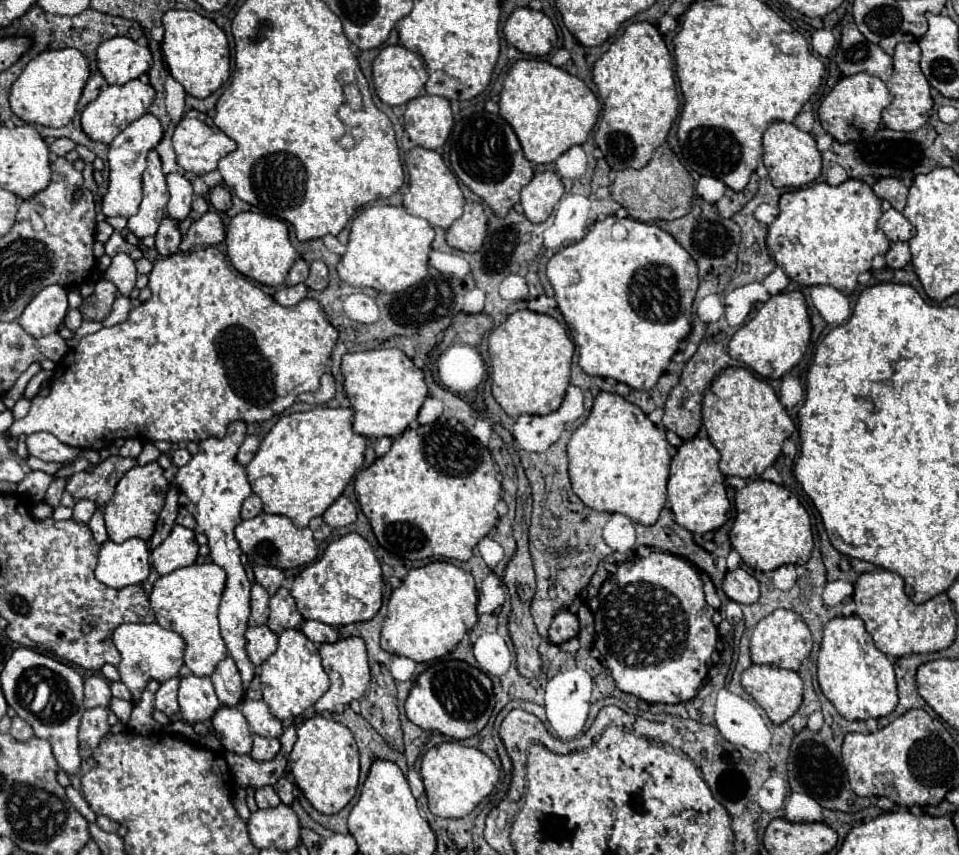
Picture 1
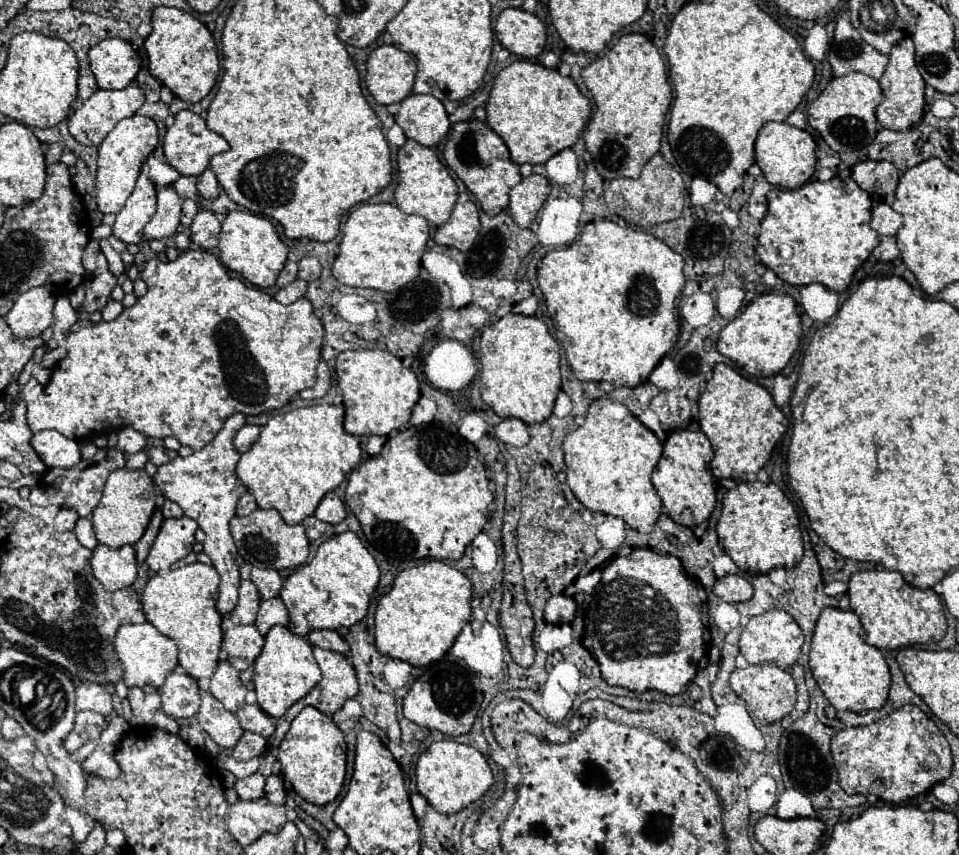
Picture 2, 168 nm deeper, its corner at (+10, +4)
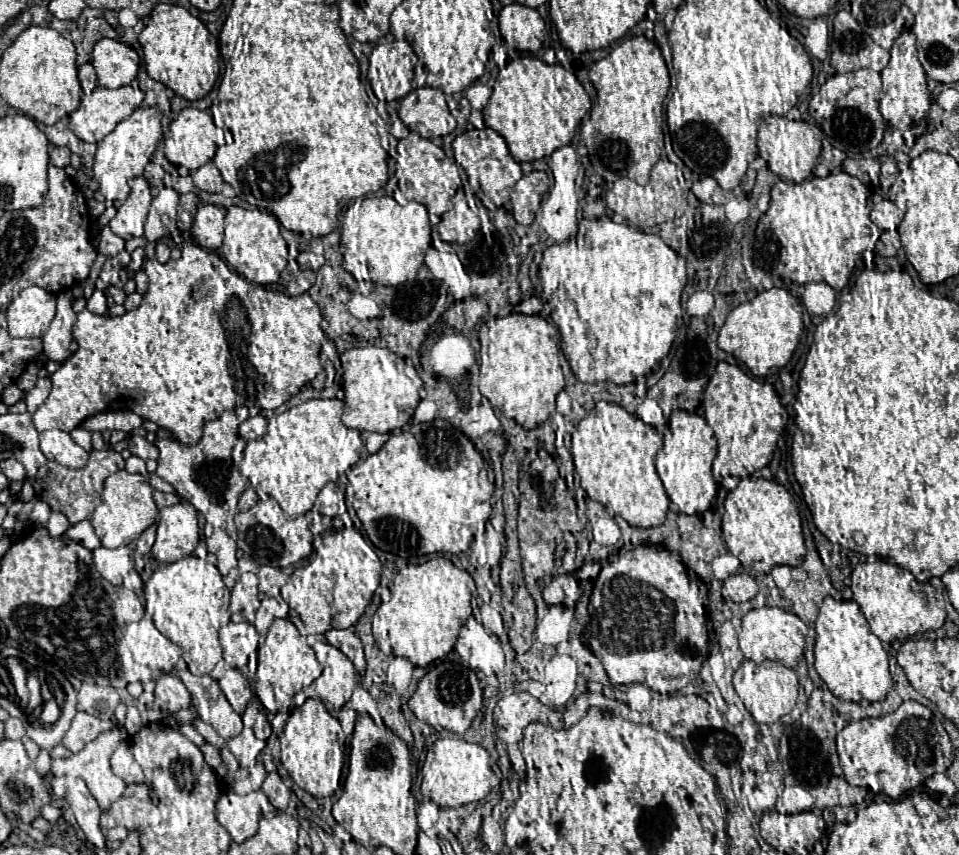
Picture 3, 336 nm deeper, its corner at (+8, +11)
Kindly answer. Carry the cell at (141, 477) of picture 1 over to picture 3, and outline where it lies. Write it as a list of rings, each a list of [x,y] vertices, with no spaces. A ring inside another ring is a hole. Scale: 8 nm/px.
[[[118,470],[110,474],[104,482],[104,492],[102,492],[102,502],[94,510],[90,522],[102,540],[102,546],[106,548],[120,548],[136,542],[140,534],[152,526],[158,518],[158,508],[152,498],[152,486],[148,484],[148,478],[142,474],[130,474],[126,470]]]

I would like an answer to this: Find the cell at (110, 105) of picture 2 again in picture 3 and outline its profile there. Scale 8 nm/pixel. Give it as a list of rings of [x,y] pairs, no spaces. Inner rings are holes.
[[[130,82],[128,86],[120,86],[116,90],[110,90],[110,88],[102,88],[102,86],[96,86],[94,88],[94,94],[90,96],[84,96],[82,102],[80,102],[80,108],[76,112],[70,114],[70,126],[74,130],[74,134],[84,140],[84,142],[100,142],[106,134],[110,134],[118,122],[126,120],[134,108],[138,108],[144,100],[144,92],[140,90],[138,82]]]

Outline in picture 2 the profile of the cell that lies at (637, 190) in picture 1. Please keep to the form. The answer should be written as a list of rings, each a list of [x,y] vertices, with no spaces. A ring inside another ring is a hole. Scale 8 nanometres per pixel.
[[[656,153],[642,169],[642,175],[638,179],[628,179],[628,177],[618,177],[608,183],[608,189],[604,193],[606,207],[620,217],[626,219],[627,225],[639,229],[648,229],[650,225],[662,223],[662,221],[672,221],[678,219],[684,207],[682,199],[684,191],[684,181],[682,175],[676,173],[674,165],[666,163],[662,153]]]

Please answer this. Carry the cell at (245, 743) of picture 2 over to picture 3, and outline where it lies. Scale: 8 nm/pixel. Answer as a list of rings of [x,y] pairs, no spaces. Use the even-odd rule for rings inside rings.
[[[244,728],[238,736],[228,740],[228,748],[230,752],[236,756],[236,760],[240,762],[240,766],[248,766],[258,754],[260,750],[266,746],[264,740],[258,740],[252,732],[252,728]]]

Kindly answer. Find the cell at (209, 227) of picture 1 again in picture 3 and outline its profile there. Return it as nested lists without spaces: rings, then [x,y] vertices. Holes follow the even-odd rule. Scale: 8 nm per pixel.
[[[204,204],[198,208],[194,224],[192,224],[192,238],[196,244],[216,250],[222,246],[224,238],[224,214],[218,206]]]

